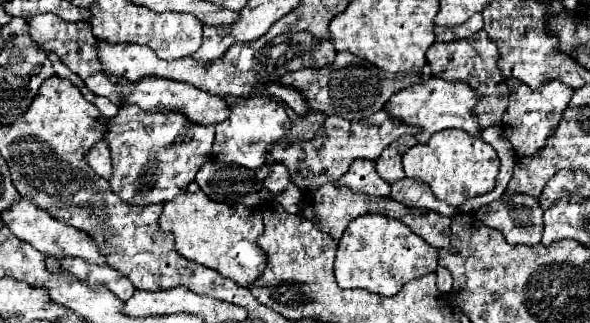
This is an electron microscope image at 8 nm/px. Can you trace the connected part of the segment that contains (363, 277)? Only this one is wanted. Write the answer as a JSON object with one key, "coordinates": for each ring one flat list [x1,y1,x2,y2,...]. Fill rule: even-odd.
{"coordinates":[[366,214,354,218,338,242,334,274,340,288,364,288,382,296,394,296,414,278,434,272,438,266,438,250,422,242,404,222,382,214]]}

